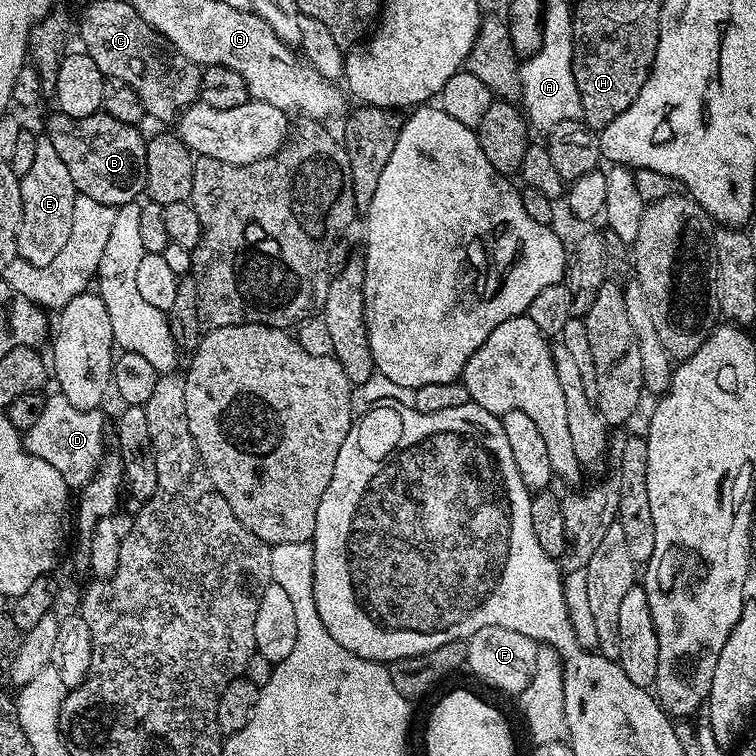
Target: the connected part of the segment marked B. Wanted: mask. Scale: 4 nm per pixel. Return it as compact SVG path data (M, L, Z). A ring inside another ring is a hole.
M99 110L90 114L89 117L68 117L54 114L48 120L46 138L50 142L54 142L54 150L58 150L62 162L66 162L66 170L70 170L70 178L74 182L77 193L86 198L94 198L94 202L117 209L121 204L131 204L139 201L145 195L148 142L145 133L140 133L140 130L135 124L118 122L118 118L110 118L110 114Z

